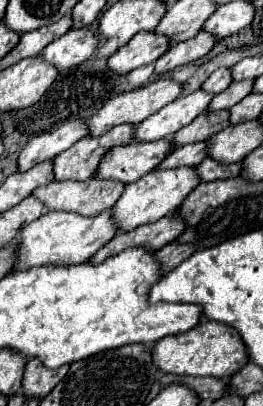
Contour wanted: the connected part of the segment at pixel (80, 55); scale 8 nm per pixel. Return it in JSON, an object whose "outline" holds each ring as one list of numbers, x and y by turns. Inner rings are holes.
{"outline":[[84,27,84,29,68,31,56,41,52,41,48,47,44,47,40,57,46,63,54,65,58,71,66,71,70,67,84,63,92,55,96,45,98,45,98,37,88,27]]}

